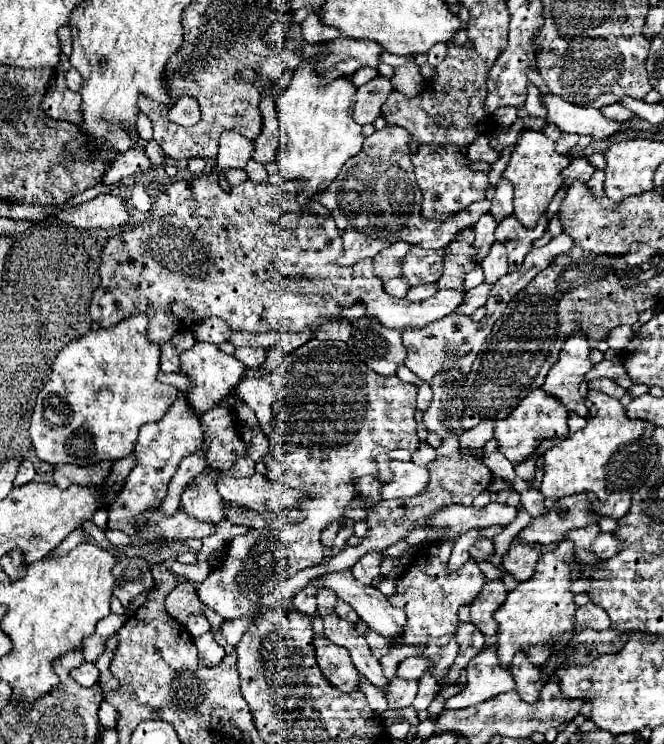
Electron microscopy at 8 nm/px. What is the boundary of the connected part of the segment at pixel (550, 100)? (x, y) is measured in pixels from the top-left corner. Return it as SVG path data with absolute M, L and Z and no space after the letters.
M540 94L540 96L548 112L546 122L556 124L564 132L574 132L580 136L592 134L596 138L604 138L622 128L622 122L612 122L600 116L596 108L580 108L580 106L562 102L560 96L552 96L552 94Z

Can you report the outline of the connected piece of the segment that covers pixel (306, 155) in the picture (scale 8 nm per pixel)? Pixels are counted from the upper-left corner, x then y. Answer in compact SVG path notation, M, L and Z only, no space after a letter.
M322 56L304 60L302 66L296 68L290 86L276 100L278 116L286 132L276 160L280 162L282 178L300 178L306 182L304 190L298 194L298 202L302 206L318 190L324 190L338 176L344 162L356 156L364 144L362 126L352 118L356 86L352 84L350 76L340 76L326 82L326 78L316 70L320 60Z

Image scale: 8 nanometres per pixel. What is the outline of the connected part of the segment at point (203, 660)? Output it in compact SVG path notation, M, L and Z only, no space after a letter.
M210 632L198 636L198 638L194 640L194 644L196 644L196 648L198 648L200 666L204 666L204 668L216 668L216 666L222 662L222 658L226 656L224 648L216 644L216 640L214 640L214 636L212 636Z

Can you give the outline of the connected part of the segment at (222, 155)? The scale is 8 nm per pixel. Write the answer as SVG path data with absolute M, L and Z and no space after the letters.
M226 130L220 136L220 150L216 156L216 164L224 170L228 168L244 168L246 162L252 158L252 146L254 142L248 138L242 138L242 134L234 130Z

